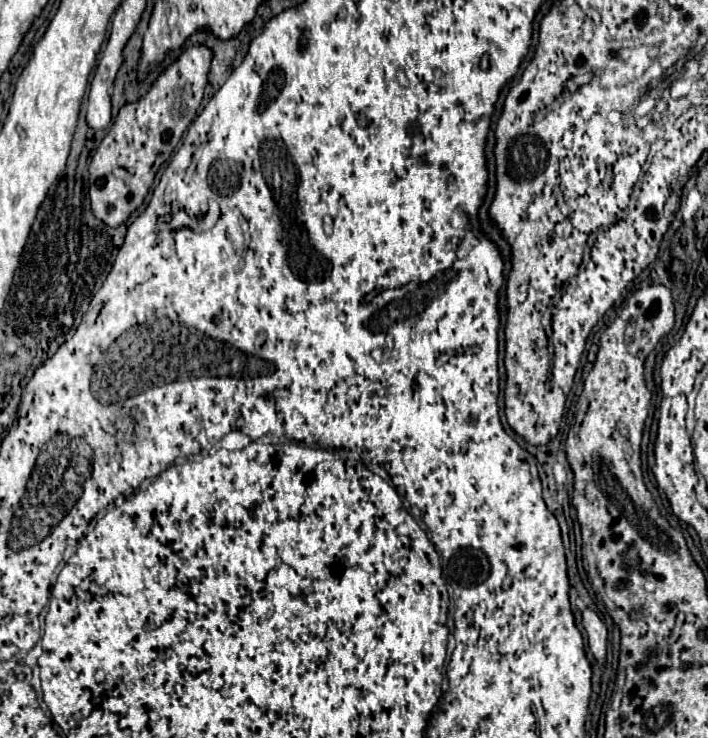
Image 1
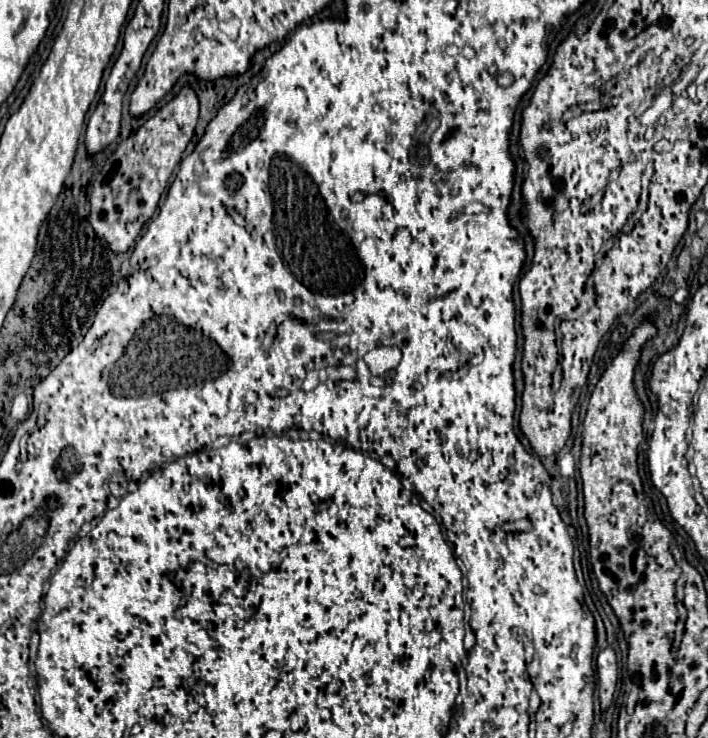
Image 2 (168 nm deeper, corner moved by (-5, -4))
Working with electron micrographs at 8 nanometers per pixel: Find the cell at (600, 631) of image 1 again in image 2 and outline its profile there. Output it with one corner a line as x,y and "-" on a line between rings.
603,648
597,656
597,678
599,678
599,700
605,712
613,702
613,692
617,684
617,658
611,648

